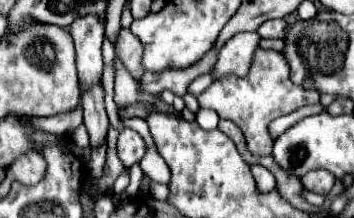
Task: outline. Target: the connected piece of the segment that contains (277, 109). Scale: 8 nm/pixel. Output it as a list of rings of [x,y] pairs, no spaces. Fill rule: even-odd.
[[[258,48],[256,54],[252,56],[250,72],[244,78],[226,76],[214,82],[208,90],[204,90],[198,96],[198,104],[204,108],[212,108],[218,112],[220,118],[238,124],[246,136],[248,150],[256,156],[266,156],[272,154],[272,142],[274,142],[268,136],[268,124],[282,114],[290,114],[302,106],[312,106],[320,102],[320,94],[316,90],[304,90],[302,86],[296,86],[288,74],[290,74],[288,64],[280,52]]]

